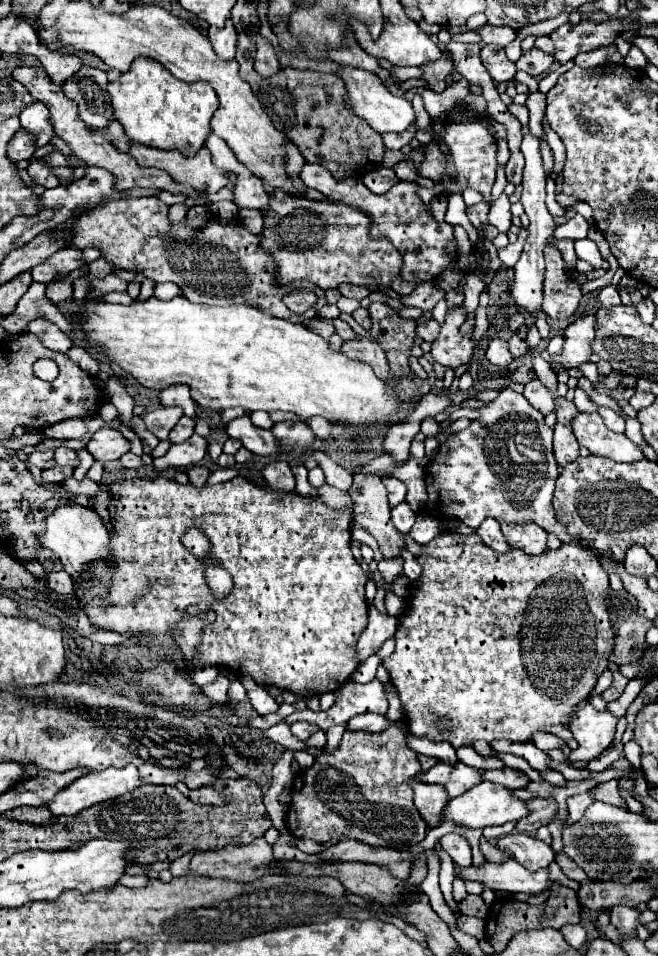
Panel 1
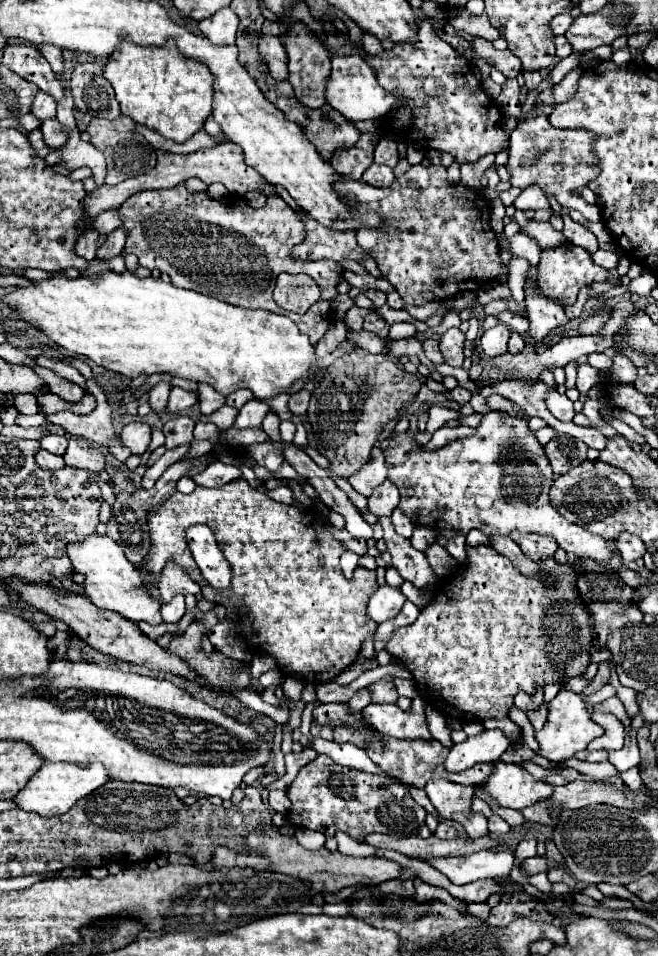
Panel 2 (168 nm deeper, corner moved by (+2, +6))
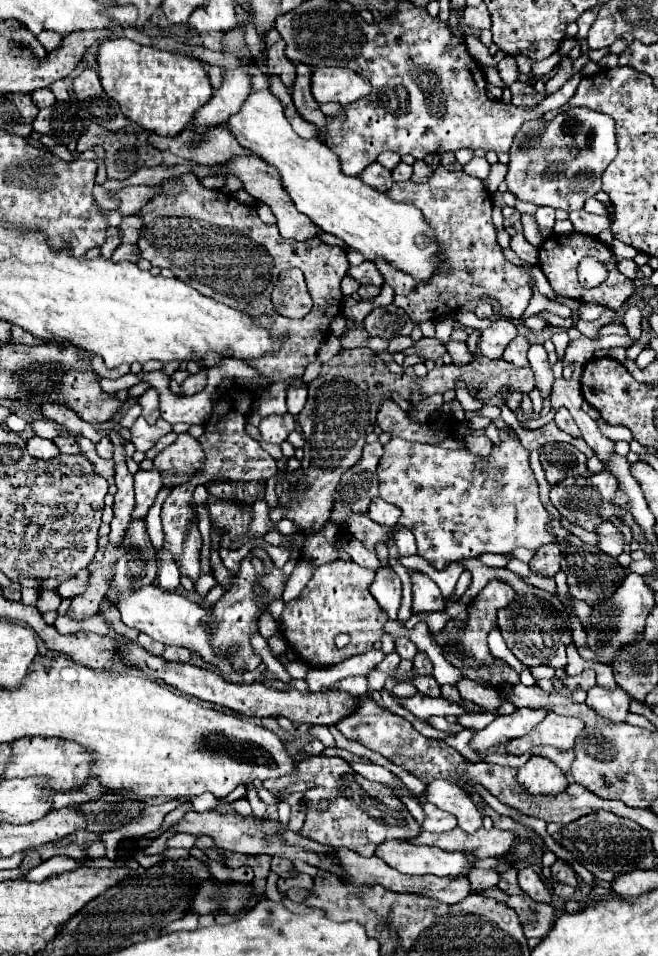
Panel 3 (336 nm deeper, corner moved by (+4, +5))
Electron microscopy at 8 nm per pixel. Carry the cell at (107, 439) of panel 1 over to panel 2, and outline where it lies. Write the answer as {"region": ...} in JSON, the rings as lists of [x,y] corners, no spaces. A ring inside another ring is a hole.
{"region":[[[141,421],[127,423],[119,433],[119,441],[129,447],[131,453],[145,453],[151,441],[151,427]]]}

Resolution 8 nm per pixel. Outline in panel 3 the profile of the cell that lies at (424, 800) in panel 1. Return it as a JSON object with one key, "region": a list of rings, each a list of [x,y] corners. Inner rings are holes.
{"region":[[[433,780],[427,786],[425,794],[427,794],[427,802],[435,804],[445,812],[451,812],[457,818],[459,828],[463,828],[465,832],[473,832],[481,828],[481,814],[477,806],[469,798],[469,794],[461,790],[457,784],[445,780]]]}

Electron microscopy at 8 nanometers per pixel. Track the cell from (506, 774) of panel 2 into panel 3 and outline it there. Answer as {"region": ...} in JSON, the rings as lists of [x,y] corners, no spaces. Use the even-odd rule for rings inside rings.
{"region":[[[531,756],[529,762],[519,768],[517,780],[529,794],[559,794],[571,784],[567,774],[543,756]]]}

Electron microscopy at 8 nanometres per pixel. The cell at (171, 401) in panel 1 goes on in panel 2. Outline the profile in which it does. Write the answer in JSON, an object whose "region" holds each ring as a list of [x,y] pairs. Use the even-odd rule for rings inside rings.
{"region":[[[159,381],[151,391],[149,391],[149,405],[153,407],[153,411],[163,411],[167,407],[167,399],[169,399],[169,391],[171,391],[171,383],[169,381]]]}

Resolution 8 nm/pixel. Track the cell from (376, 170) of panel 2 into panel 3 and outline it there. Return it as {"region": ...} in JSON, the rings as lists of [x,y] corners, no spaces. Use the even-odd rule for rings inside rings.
{"region":[[[371,164],[361,172],[361,180],[373,188],[377,188],[379,192],[387,192],[393,186],[391,180],[391,172],[387,168],[383,168],[381,164]]]}

